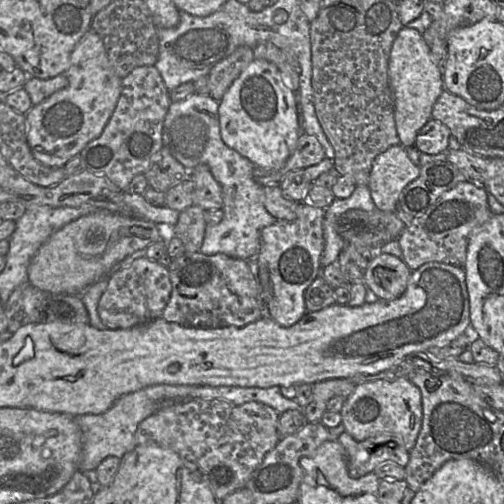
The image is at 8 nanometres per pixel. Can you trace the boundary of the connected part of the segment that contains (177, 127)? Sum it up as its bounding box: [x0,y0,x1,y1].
[162,93,277,262]

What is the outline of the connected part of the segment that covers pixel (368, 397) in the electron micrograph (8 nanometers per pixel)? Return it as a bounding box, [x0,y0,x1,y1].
[340,377,423,452]

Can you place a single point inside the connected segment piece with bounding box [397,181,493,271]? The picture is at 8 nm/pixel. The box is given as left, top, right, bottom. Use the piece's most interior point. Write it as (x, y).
(441, 234)

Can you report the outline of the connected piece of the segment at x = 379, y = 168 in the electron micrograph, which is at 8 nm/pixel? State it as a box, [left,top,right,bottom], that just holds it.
[368,145,420,212]

